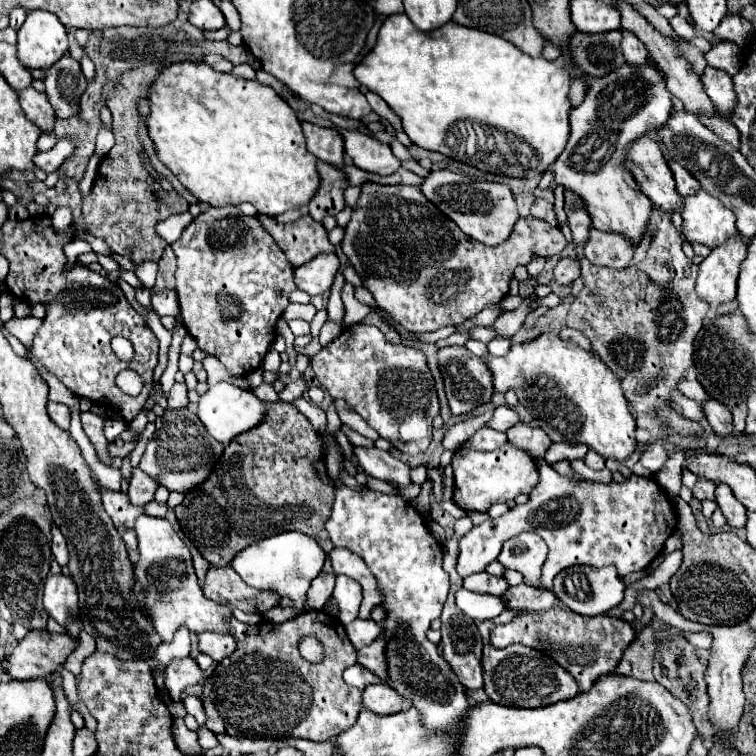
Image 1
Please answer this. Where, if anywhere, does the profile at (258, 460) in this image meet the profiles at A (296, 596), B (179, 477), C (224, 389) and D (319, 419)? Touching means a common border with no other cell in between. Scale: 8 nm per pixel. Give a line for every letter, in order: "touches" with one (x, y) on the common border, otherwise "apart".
A: touches (282, 532)
B: touches (208, 474)
C: touches (252, 426)
D: touches (305, 416)

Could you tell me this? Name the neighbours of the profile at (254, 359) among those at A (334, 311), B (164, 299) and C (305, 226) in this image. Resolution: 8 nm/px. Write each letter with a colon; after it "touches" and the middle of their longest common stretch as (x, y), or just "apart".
A: apart
B: touches (177, 302)
C: touches (275, 242)

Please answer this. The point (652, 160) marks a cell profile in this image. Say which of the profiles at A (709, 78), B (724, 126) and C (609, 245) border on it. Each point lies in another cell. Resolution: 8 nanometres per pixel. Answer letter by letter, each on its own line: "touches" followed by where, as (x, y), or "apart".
A: apart
B: apart
C: apart

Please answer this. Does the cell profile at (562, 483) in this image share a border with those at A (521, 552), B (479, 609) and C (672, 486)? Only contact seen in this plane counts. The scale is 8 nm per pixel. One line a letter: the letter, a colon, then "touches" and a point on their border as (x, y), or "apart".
A: touches (541, 538)
B: touches (481, 593)
C: touches (660, 486)

